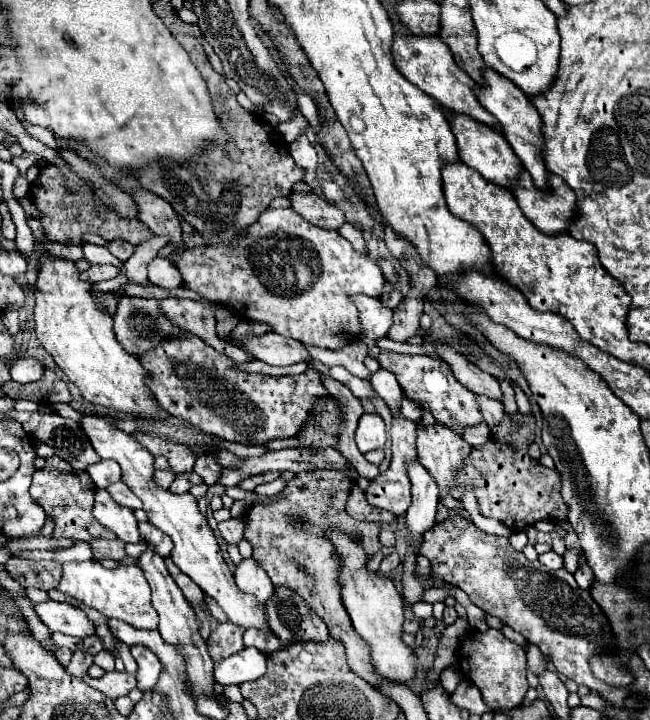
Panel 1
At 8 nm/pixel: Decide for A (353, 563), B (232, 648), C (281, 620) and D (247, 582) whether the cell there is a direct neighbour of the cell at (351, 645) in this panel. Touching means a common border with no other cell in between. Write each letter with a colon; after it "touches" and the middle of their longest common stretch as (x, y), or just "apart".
A: touches (341, 591)
B: apart
C: touches (307, 606)
D: touches (264, 571)

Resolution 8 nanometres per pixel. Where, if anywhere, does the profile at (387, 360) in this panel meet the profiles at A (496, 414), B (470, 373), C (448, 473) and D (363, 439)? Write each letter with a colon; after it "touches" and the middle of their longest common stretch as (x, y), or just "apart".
A: touches (480, 408)
B: touches (456, 378)
C: touches (450, 429)
D: apart

